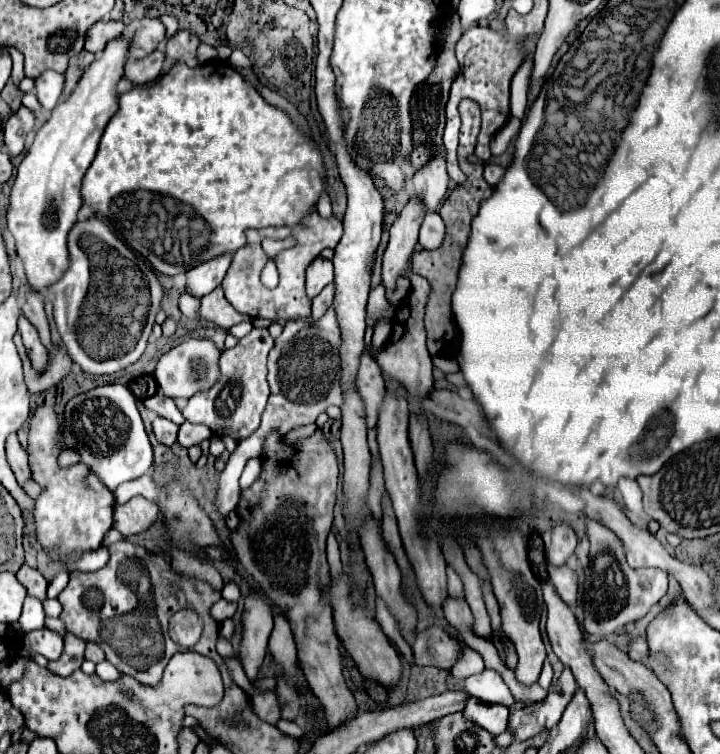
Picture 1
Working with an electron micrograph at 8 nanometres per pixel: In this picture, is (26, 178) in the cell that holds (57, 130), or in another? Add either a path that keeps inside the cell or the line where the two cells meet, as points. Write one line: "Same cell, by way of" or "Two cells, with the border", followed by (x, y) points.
Same cell, by way of (48, 156)

